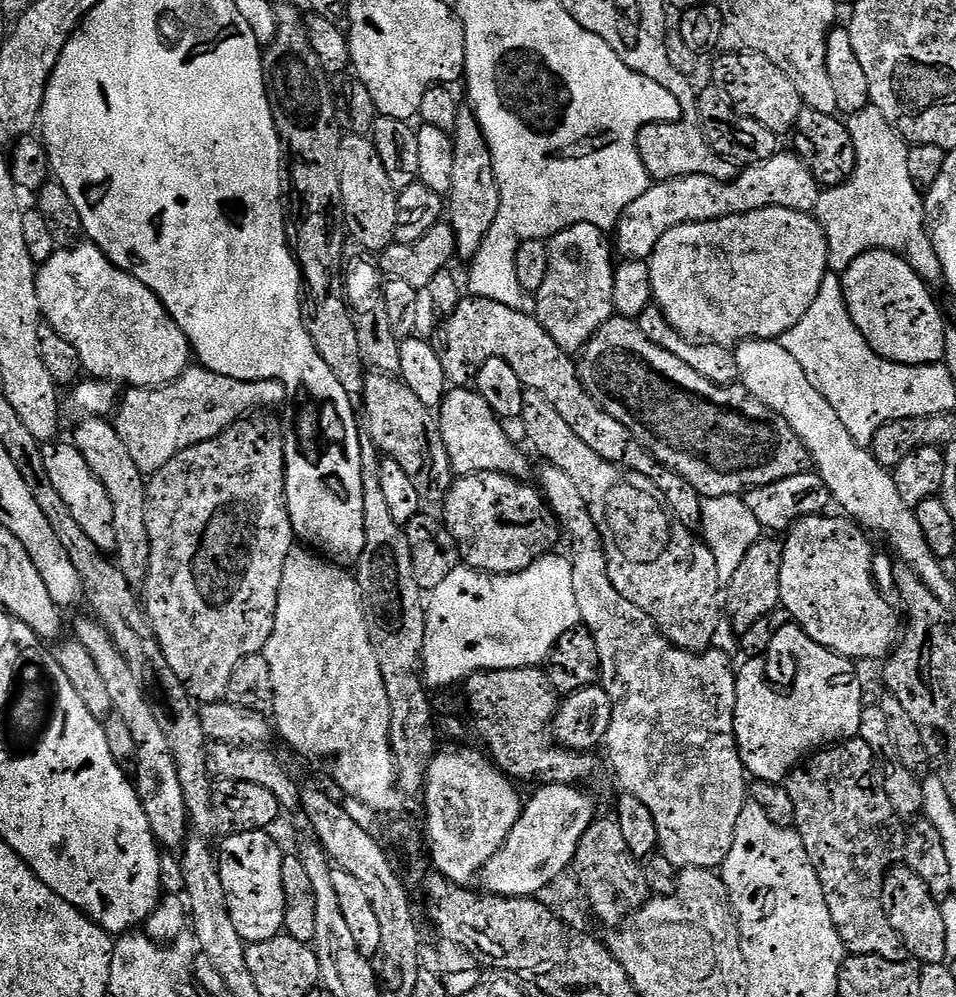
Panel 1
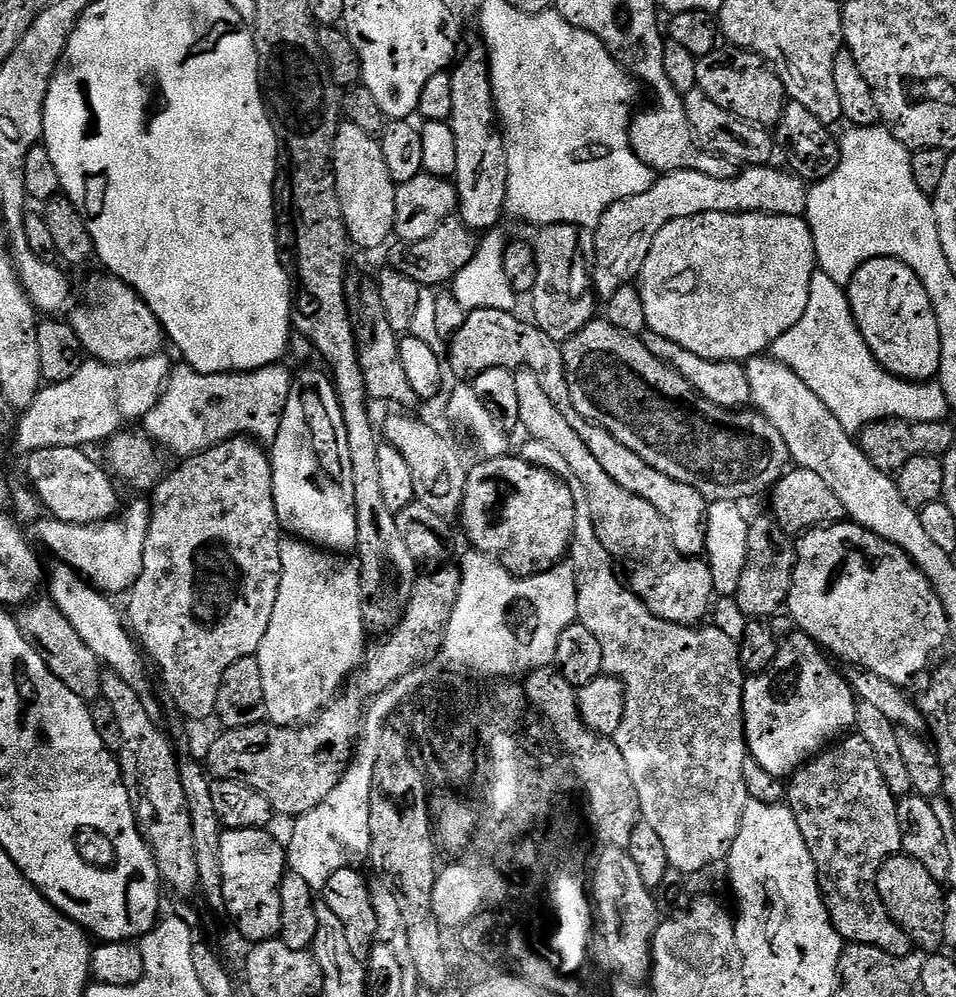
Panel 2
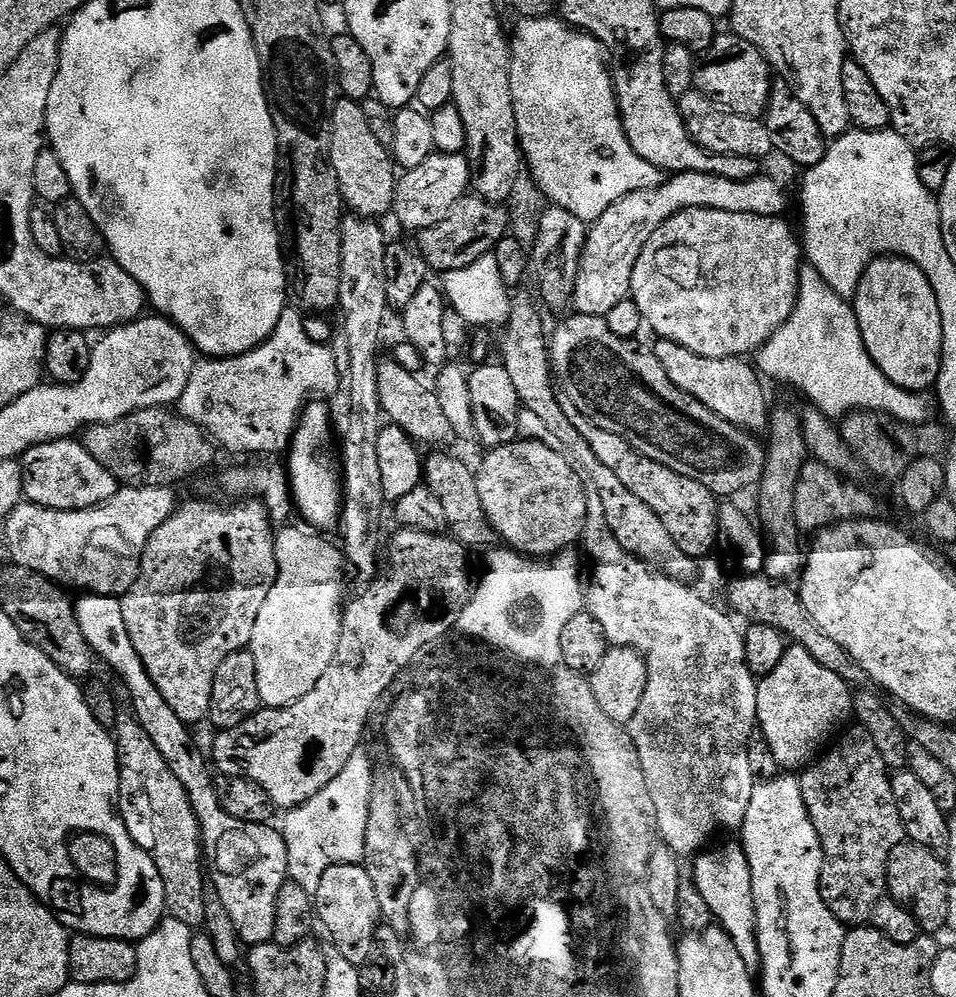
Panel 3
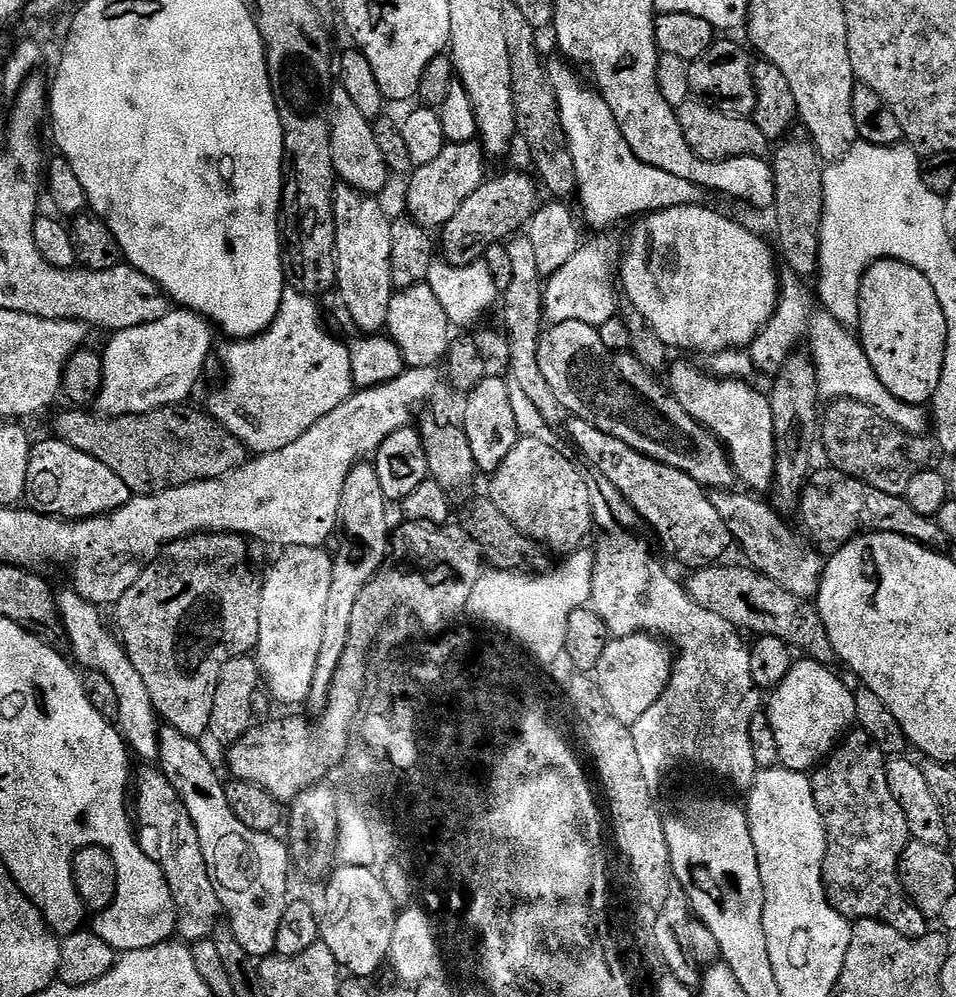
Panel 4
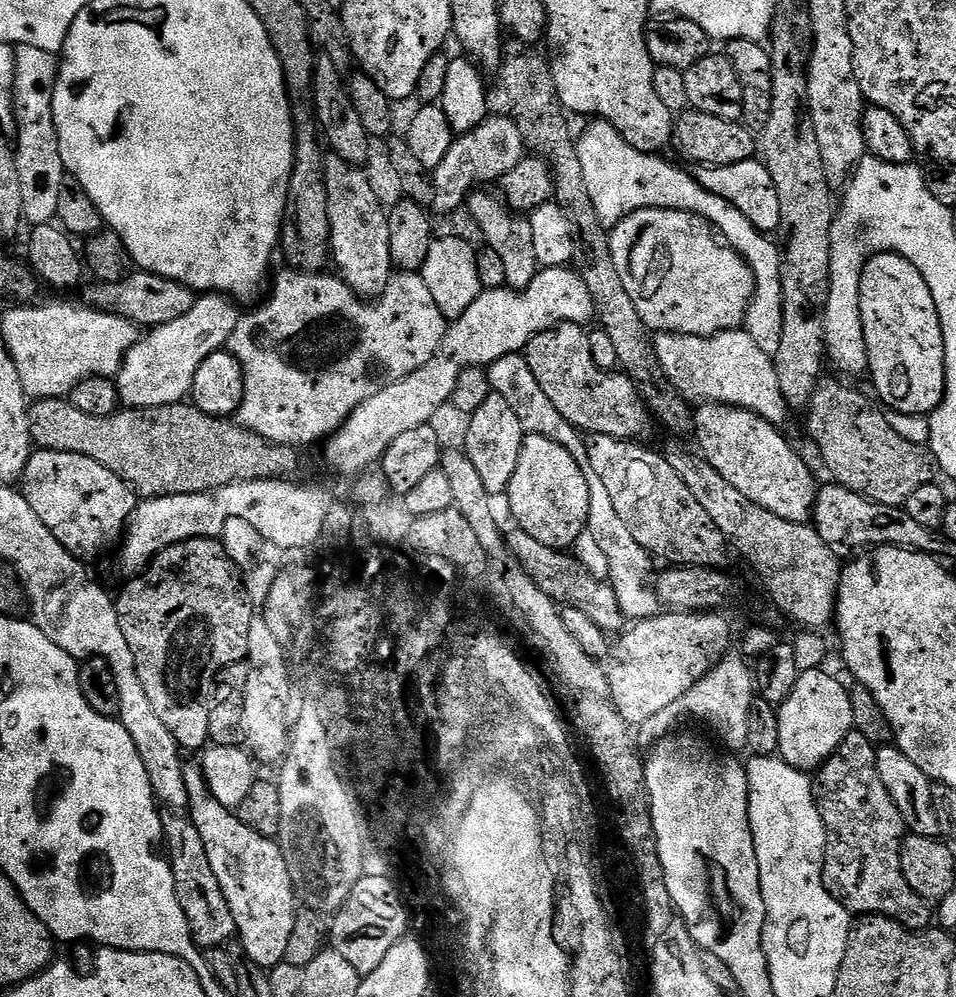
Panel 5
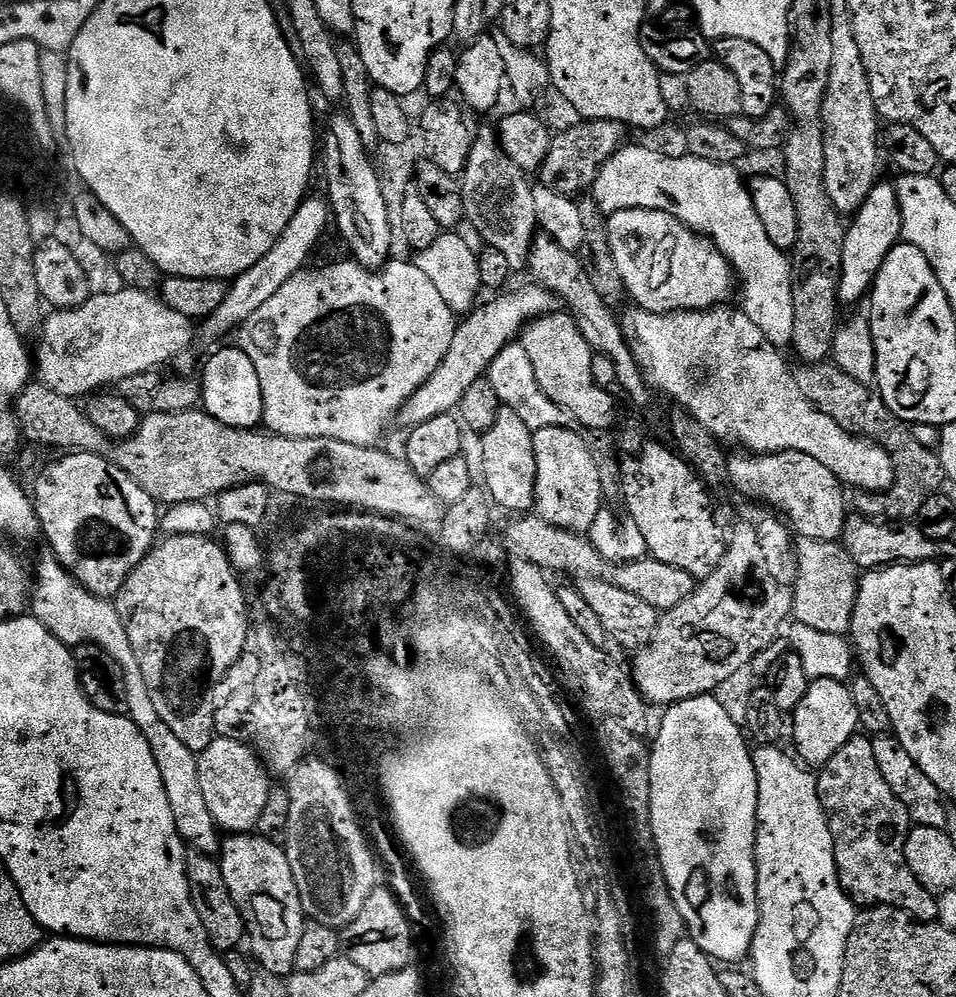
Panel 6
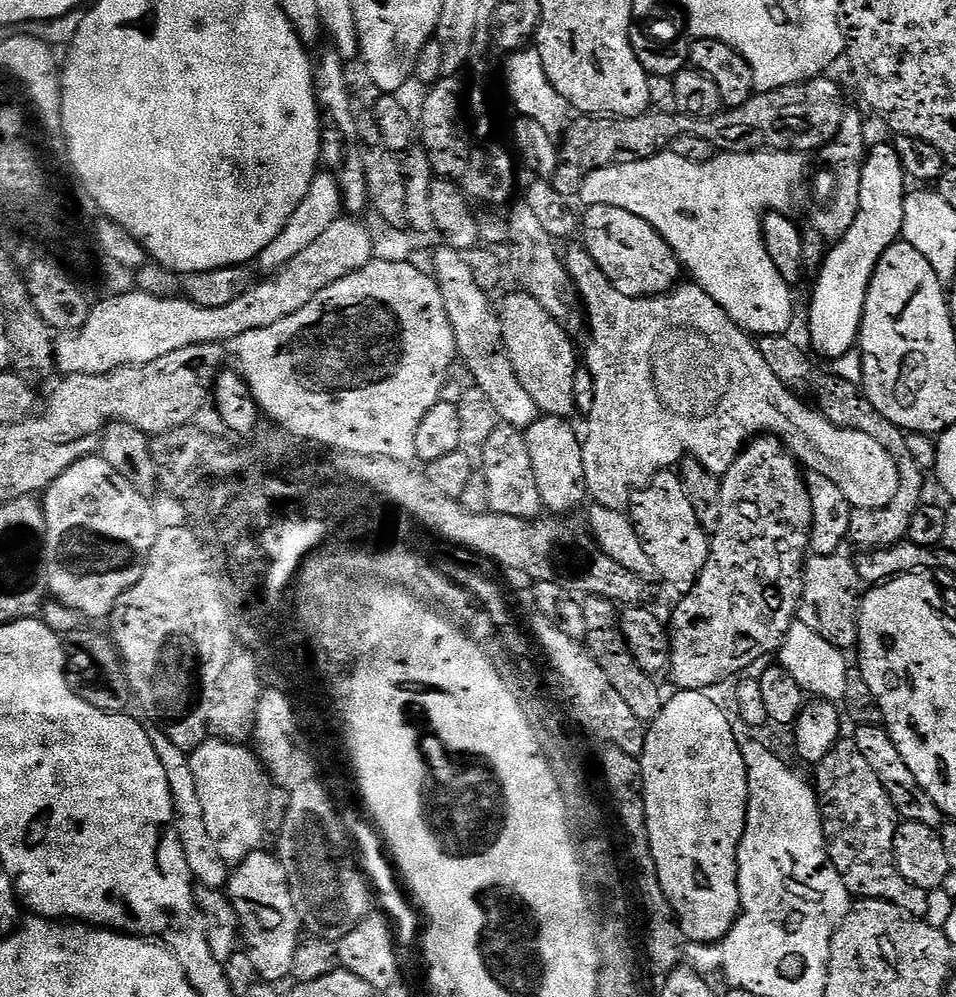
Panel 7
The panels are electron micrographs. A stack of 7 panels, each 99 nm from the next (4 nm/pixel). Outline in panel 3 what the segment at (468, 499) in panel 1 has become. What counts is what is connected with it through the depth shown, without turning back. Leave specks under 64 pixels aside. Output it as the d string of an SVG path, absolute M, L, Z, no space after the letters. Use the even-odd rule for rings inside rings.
M520 438L514 444L494 448L487 453L488 457L480 464L480 472L478 468L475 473L478 498L482 498L482 510L490 526L503 543L504 540L508 543L505 545L511 551L518 552L525 558L555 558L567 553L571 544L581 543L590 511L589 493L581 473L573 467L569 457L551 443L543 444L536 439Z

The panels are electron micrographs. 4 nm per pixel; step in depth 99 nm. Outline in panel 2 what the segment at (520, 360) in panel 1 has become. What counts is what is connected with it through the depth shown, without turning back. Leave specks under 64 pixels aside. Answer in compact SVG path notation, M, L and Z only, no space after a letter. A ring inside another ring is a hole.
M474 310L468 312L464 323L450 339L446 348L446 364L456 376L455 379L466 380L474 378L491 368L511 368L513 370L527 370L540 377L542 390L546 390L546 398L562 410L562 418L578 430L578 438L586 442L590 454L598 458L598 466L618 482L630 494L638 494L638 498L646 498L658 514L668 523L672 535L672 545L684 556L700 558L705 555L705 540L707 538L707 512L709 501L705 500L694 486L686 486L642 462L634 450L626 450L614 434L610 434L602 426L582 418L578 410L574 410L574 402L570 398L570 386L566 378L564 365L564 349L550 334L536 327L535 323L527 319L519 320L515 311L502 310Z

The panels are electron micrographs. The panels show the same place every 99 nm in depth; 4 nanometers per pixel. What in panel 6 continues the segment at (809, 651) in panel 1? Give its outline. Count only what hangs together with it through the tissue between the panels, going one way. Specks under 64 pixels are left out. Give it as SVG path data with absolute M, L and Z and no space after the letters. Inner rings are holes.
M822 678L812 680L804 696L796 704L795 712L790 716L790 736L796 739L795 755L809 769L823 768L830 758L846 744L851 736L858 732L858 710L854 710L854 698L851 687L845 681Z

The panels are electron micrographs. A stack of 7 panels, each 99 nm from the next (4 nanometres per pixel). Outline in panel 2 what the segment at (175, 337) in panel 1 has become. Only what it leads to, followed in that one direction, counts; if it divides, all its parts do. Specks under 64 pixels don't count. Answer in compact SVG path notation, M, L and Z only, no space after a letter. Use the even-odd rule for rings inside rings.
M103 274L88 284L88 297L81 308L71 309L70 323L78 342L93 360L104 364L129 364L147 356L155 356L166 344L164 327L154 318L154 310L129 284L111 274Z

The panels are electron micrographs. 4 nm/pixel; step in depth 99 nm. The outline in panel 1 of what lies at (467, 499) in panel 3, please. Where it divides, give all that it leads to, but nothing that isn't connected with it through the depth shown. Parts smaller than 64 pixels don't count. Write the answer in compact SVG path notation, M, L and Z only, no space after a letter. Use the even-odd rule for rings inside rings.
M373 371L364 377L362 420L366 425L366 434L374 442L376 451L387 459L398 462L398 466L406 470L421 501L443 501L452 488L454 473L450 466L450 454L446 454L446 442L442 442L440 426L433 409L423 405L414 391L395 375Z

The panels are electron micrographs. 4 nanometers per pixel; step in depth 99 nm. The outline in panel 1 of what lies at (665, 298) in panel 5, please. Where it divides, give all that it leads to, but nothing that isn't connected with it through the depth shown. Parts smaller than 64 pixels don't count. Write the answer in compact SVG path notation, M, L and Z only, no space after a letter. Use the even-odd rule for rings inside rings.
M763 208L746 214L734 214L717 220L706 222L690 222L682 226L674 226L662 234L658 246L654 246L651 256L646 261L650 270L650 286L652 287L652 299L655 307L668 319L670 326L685 338L697 338L705 336L708 341L716 346L735 346L741 340L774 340L786 334L798 321L802 314L810 310L814 298L818 294L818 286L822 284L822 278L830 271L828 267L828 243L822 226L816 221L815 215L790 210L789 208Z

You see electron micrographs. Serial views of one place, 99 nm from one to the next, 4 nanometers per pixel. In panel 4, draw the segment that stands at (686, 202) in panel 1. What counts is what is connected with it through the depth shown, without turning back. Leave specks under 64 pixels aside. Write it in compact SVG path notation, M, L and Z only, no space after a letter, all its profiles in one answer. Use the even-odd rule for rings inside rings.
M596 234L593 240L585 239L580 248L544 285L543 319L549 325L562 322L586 322L599 328L617 315L618 273L622 263L622 240L612 234Z

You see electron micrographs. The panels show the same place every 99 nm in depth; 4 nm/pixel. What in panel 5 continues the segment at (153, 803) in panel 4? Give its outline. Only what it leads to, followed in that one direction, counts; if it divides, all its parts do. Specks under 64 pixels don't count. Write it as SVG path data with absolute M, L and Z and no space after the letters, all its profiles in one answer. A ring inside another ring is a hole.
M168 814L164 816L164 839L162 841L163 847L168 847L166 851L166 859L172 866L172 873L174 874L174 890L178 890L178 902L182 902L182 910L186 910L186 918L190 922L190 930L192 937L196 943L197 948L201 950L211 950L214 948L223 948L229 942L228 939L233 939L236 936L236 923L234 922L234 914L230 914L230 906L226 902L226 898L222 894L222 886L218 886L218 877L215 876L214 870L210 867L210 858L206 858L206 846L202 846L202 834L198 834L198 830L193 826L191 819L184 814Z

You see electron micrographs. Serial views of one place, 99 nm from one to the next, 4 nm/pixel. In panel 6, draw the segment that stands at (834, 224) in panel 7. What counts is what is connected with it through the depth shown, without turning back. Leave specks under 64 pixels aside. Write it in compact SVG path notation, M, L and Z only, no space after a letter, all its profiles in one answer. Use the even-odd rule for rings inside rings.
M836 22L832 25L832 65L820 120L824 124L824 189L837 212L854 214L878 183L878 113L876 103L868 93L868 75L858 44L847 23Z

